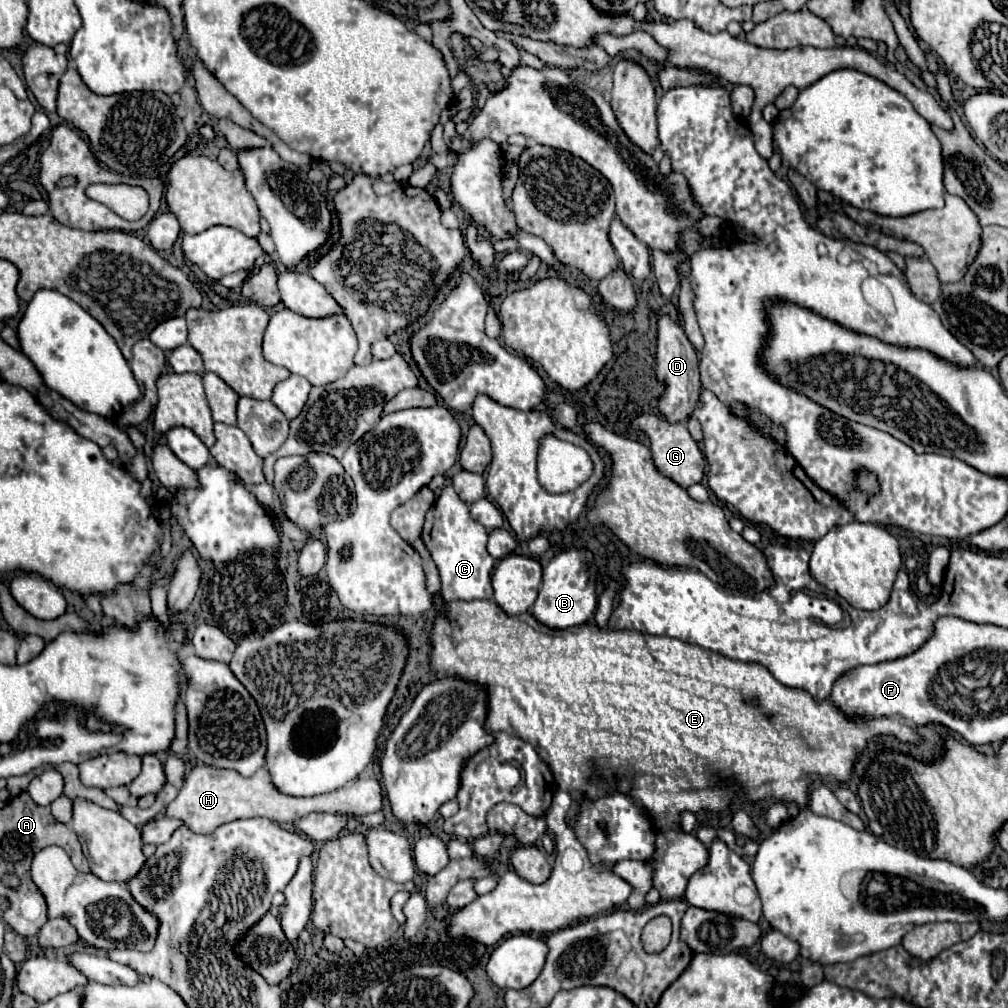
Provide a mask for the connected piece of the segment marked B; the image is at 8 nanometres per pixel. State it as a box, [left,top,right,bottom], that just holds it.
[531,550,597,630]

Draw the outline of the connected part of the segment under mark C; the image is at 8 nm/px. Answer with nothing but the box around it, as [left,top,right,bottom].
[421,486,495,600]

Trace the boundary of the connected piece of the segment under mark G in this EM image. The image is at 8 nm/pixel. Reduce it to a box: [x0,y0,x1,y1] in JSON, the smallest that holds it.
[633,414,705,488]

